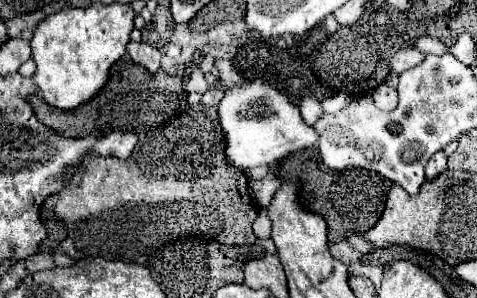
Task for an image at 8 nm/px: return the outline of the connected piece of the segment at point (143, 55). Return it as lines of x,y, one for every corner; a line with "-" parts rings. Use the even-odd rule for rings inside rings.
129,42
127,44
127,54
131,56
133,62
145,66
149,72
155,72
159,68
159,50
145,44
145,42

